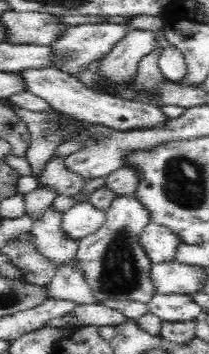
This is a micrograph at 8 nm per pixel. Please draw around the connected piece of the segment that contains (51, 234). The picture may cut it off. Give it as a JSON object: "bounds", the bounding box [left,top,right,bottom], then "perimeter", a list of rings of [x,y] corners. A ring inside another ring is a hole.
{"bounds":[32,207,79,267],"perimeter":[[[51,207],[45,209],[43,217],[33,222],[32,245],[43,257],[58,267],[76,259],[79,242],[71,239],[62,230],[62,213]]]}

